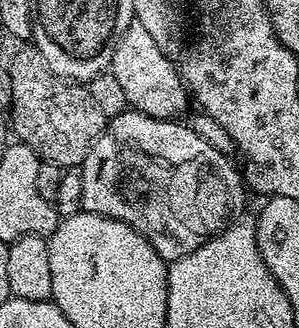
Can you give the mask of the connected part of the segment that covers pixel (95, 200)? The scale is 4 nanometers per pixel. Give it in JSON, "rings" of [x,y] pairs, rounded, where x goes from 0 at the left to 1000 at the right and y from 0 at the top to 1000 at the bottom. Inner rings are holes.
{"rings":[[[421,338],[361,360],[348,399],[271,494],[274,625],[288,649],[328,649],[425,680],[518,753],[559,802],[605,793],[726,710],[766,695],[819,625],[826,564],[769,482],[666,424],[629,378],[592,363],[508,357],[488,345]]]}

